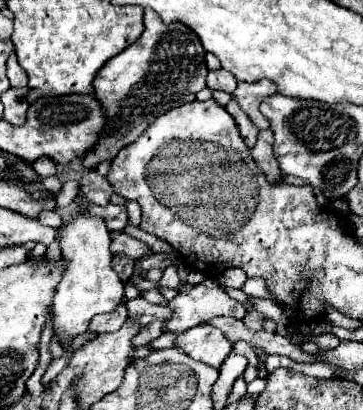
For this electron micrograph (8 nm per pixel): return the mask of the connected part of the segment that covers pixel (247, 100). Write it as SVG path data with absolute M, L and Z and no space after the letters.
M260 79L256 83L244 83L244 81L238 81L238 87L234 91L234 99L238 101L240 109L244 109L244 113L252 119L252 123L258 127L258 129L268 129L270 123L266 121L266 117L258 111L260 103L264 97L268 95L274 95L278 89L272 81L268 79Z

